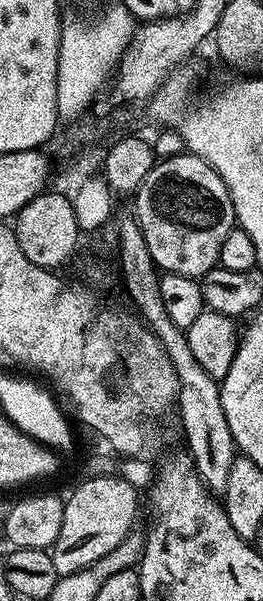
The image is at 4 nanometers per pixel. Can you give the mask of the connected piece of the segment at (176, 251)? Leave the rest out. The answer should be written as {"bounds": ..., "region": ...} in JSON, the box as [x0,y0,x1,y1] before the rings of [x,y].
{"bounds":[135,151,237,279],"region":[[[188,151],[180,152],[166,161],[158,160],[147,179],[143,179],[135,194],[135,216],[138,227],[143,231],[143,239],[147,241],[147,251],[151,251],[151,259],[158,270],[201,279],[205,273],[218,268],[223,239],[227,239],[227,235],[235,228],[237,216],[233,210],[231,195],[221,176],[203,158]]]}

